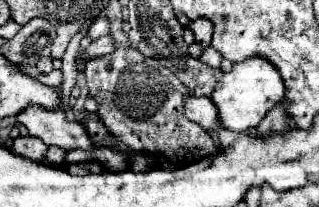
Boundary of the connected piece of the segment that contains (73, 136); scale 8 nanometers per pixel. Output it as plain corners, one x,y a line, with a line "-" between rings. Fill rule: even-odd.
27,106
17,120
29,130
29,136
39,136
47,146
59,146
63,150
91,148
85,128
79,122
69,122
61,106
53,110
45,110
43,106

